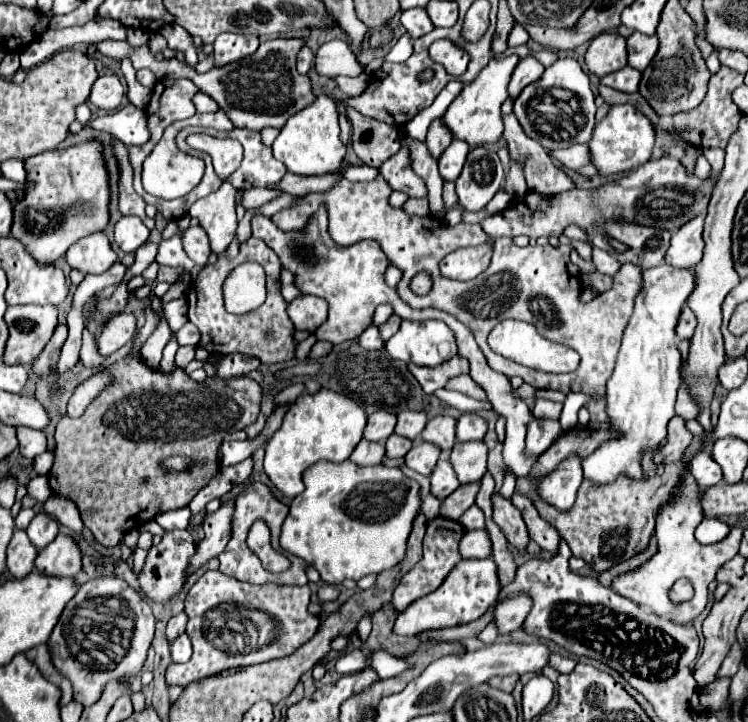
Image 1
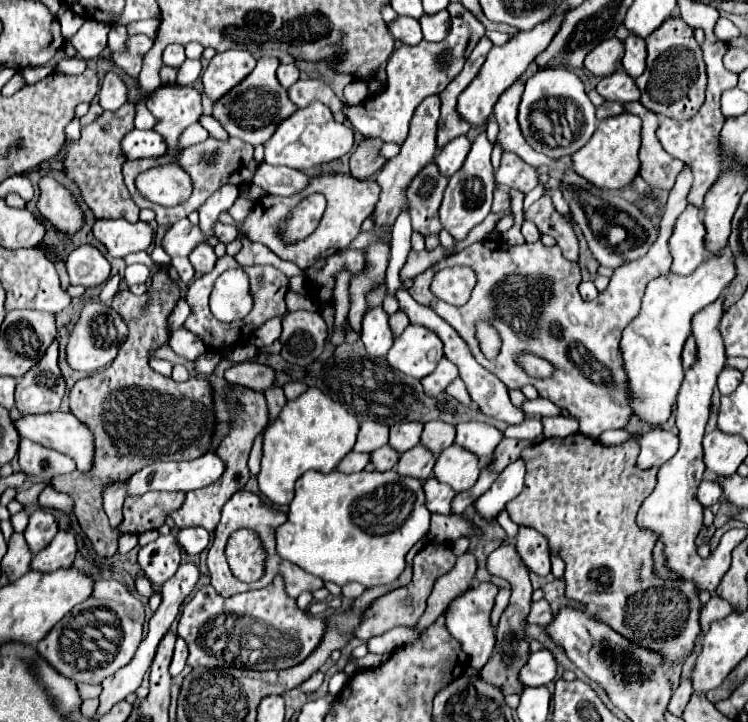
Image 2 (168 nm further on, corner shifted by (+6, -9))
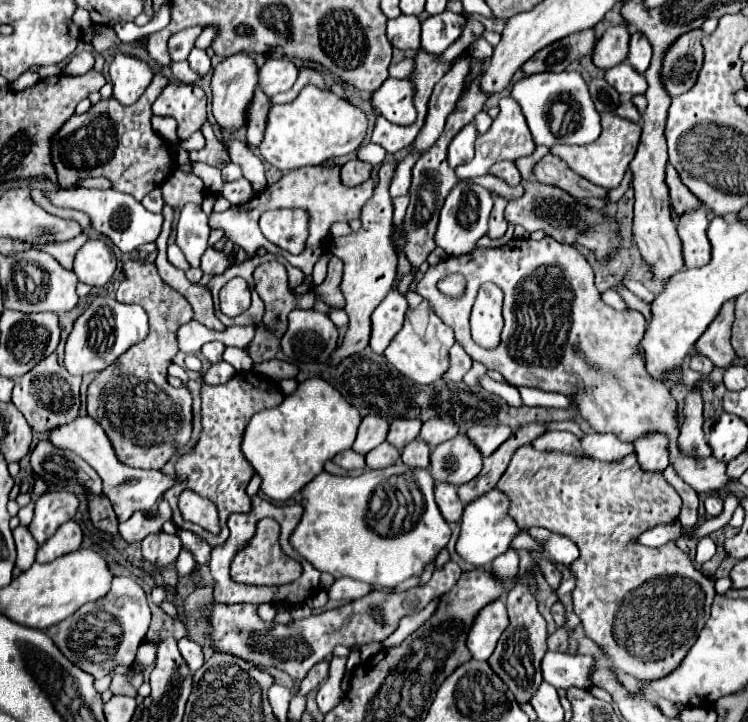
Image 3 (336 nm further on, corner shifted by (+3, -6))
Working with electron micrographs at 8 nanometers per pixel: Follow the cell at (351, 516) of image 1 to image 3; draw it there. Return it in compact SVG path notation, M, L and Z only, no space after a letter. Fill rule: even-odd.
M402 461L386 469L366 469L360 477L322 471L300 489L300 505L304 507L304 515L300 525L292 531L290 545L318 571L330 573L336 579L352 577L378 587L394 587L408 577L422 575L424 565L436 559L438 551L446 547L450 539L450 527L436 507L432 487L434 479L428 469L412 469ZM376 497L382 499L382 507L378 511L372 509L372 501Z

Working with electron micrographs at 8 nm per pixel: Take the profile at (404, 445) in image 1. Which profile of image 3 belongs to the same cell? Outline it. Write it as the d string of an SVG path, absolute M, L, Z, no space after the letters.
M384 441L382 445L378 445L366 455L366 465L368 469L384 469L384 467L394 465L398 459L400 459L400 451L394 445Z

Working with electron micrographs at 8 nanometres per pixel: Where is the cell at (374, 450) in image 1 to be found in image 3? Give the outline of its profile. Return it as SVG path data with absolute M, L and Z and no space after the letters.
M348 449L348 451L344 451L344 453L338 453L334 459L332 459L338 467L342 467L342 469L362 469L362 467L366 467L366 461L364 461L364 455L360 455L360 453L356 453L356 451L352 451L352 449Z

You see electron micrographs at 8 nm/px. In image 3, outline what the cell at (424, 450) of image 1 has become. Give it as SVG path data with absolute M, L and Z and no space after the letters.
M414 439L402 449L402 463L408 467L428 469L430 467L430 447L424 441Z

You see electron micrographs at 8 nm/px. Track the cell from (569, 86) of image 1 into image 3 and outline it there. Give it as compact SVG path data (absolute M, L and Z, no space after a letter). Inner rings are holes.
M544 71L544 73L536 73L536 75L526 75L512 87L512 97L516 97L516 101L520 103L522 113L528 121L528 127L530 127L530 133L532 133L536 145L546 145L546 147L552 147L558 143L584 145L584 143L596 141L600 135L600 129L602 129L600 127L600 115L594 107L590 93L588 93L588 85L578 71L562 71L562 73ZM556 101L572 105L576 109L576 115L578 115L574 131L570 131L566 135L554 135L552 127L550 127L550 105Z

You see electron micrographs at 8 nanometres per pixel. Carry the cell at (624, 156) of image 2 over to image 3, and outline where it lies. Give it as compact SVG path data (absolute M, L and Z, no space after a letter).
M614 113L602 115L602 133L592 145L554 145L550 151L564 159L572 171L582 175L584 179L592 181L594 185L600 185L604 189L614 189L622 183L628 165L636 153L638 141L642 135L642 125L634 121L624 121L622 117Z

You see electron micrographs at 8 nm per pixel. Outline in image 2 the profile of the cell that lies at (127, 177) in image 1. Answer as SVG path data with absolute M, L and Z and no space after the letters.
M127 102L115 112L103 112L91 124L81 128L79 140L67 142L67 152L61 160L65 174L77 184L83 202L93 210L97 218L125 218L129 222L139 220L139 206L131 200L131 194L123 182L121 168L125 164L125 154L121 150L121 140L129 134L135 118L135 102Z

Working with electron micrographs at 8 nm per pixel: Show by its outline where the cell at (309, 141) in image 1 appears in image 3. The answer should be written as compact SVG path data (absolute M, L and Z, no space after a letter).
M308 85L292 103L274 105L268 115L264 141L260 143L262 157L280 171L292 171L306 165L322 165L324 161L354 153L366 135L366 115L348 101L342 101L332 91L320 91Z

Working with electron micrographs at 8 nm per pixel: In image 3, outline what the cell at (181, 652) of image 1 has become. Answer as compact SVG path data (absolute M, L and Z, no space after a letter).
M182 637L178 641L178 649L180 649L180 653L182 653L182 657L184 657L184 661L186 661L186 665L188 665L190 671L196 671L196 669L202 667L204 655L202 655L202 647L198 643L194 643L188 637Z

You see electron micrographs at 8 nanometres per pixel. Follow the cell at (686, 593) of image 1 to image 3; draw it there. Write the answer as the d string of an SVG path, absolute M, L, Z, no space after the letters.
M522 445L520 449L516 449L516 453L512 455L512 461L506 469L506 473L502 475L502 481L498 483L500 489L504 493L508 493L510 497L510 515L512 519L516 521L516 525L520 525L522 529L530 529L530 527L544 527L552 533L560 533L560 535L566 535L570 537L578 549L580 549L580 557L570 565L570 571L576 579L576 587L572 591L572 603L574 603L574 611L576 615L582 619L582 625L584 625L584 631L586 635L608 655L608 659L612 661L614 669L618 673L624 673L624 675L632 675L632 677L638 677L640 681L654 681L654 679L660 679L660 677L666 677L668 673L672 673L672 669L678 669L680 661L688 655L690 647L696 643L696 637L700 635L700 631L704 629L706 621L708 621L708 613L710 613L710 605L712 605L712 599L714 599L714 581L708 579L702 571L696 571L694 565L690 563L688 555L682 553L674 541L662 545L662 547L646 547L646 545L640 545L638 543L638 537L656 527L656 525L668 525L668 523L674 523L680 515L680 505L682 505L682 499L680 495L666 483L666 479L662 477L662 473L648 473L644 471L638 461L636 461L636 455L626 455L624 459L620 461L598 461L598 459L592 459L592 457L576 457L576 455L570 455L570 453L560 453L560 451L538 451L534 449L532 445Z

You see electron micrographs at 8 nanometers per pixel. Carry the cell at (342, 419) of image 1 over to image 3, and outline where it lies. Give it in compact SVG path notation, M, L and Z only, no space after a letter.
M312 377L302 381L280 407L264 409L250 419L242 439L242 453L262 477L260 489L272 501L286 501L318 475L324 469L324 463L336 453L352 449L360 421L360 411L354 405L350 405L330 383Z

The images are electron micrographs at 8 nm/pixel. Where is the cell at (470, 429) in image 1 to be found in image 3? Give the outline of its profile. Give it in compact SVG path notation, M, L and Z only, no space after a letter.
M474 425L466 431L468 439L478 447L478 451L488 457L494 453L510 435L512 429L508 425L496 425L496 427L486 427L486 425Z

